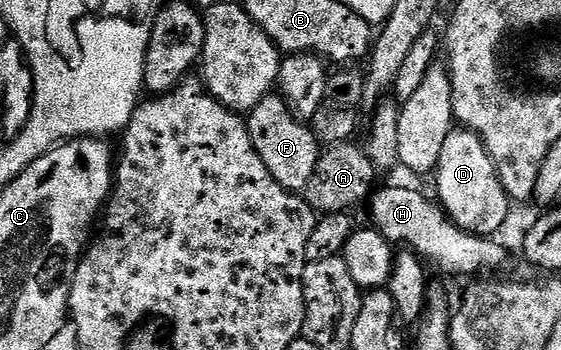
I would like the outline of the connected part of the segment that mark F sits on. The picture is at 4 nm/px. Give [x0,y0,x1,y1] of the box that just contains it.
[246,94,321,194]

